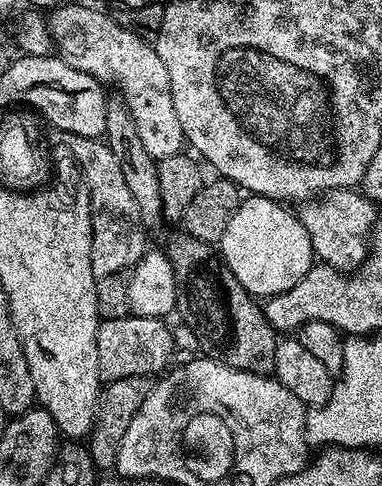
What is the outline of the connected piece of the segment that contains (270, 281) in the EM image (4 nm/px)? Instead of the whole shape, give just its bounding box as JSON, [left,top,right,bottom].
[218,195,317,297]

